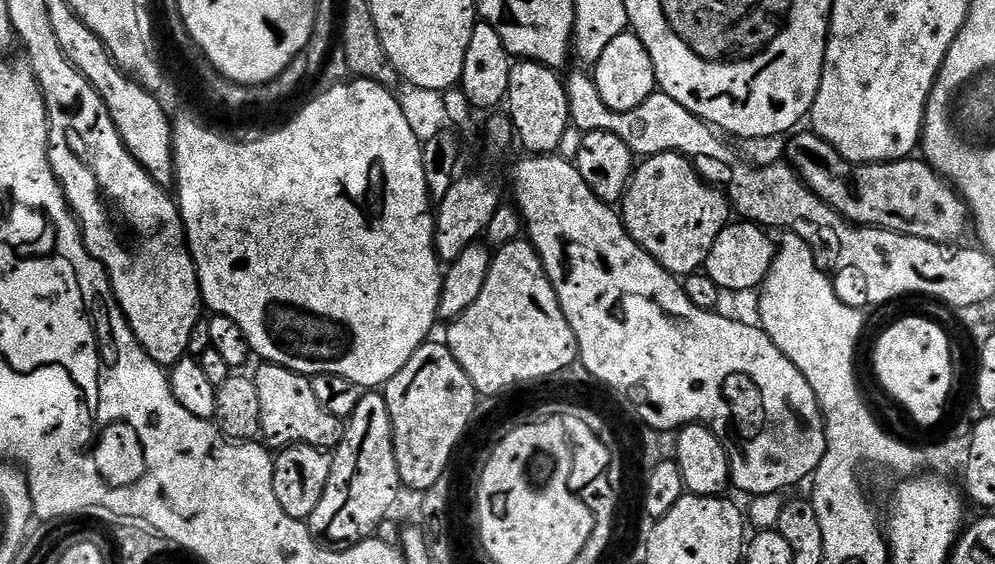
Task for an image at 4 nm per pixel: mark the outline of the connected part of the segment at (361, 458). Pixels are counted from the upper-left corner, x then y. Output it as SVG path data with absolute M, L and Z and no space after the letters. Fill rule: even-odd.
M376 390L365 391L364 397L352 417L347 421L344 437L334 449L330 482L326 482L326 490L322 490L322 499L314 506L314 514L307 518L307 526L312 535L328 546L351 546L367 540L372 532L388 516L388 511L396 504L396 491L401 491L398 462L394 456L392 441L392 423L390 422L390 406L386 406L386 398Z

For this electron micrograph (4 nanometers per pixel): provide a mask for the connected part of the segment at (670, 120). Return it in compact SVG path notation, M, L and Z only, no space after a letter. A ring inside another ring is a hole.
M588 70L580 71L584 72L572 72L566 76L571 127L583 132L614 134L614 138L622 138L628 149L640 158L657 156L663 152L677 152L680 156L687 156L696 162L701 162L700 160L717 160L720 164L735 162L736 152L727 144L729 141L719 131L714 130L712 125L690 114L690 110L686 110L682 102L674 102L674 98L670 98L665 92L659 90L652 92L650 98L642 102L642 106L629 112L610 110L610 106L602 102L602 94L598 94L595 75Z

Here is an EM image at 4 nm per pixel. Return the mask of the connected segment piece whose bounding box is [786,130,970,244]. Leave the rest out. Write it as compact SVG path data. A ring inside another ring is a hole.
M811 130L801 136L793 135L788 144L787 161L820 198L836 210L845 220L856 226L890 229L904 236L926 238L936 243L953 243L970 228L970 213L960 193L943 176L920 158L908 157L886 164L852 164L843 159L834 146L830 146Z

